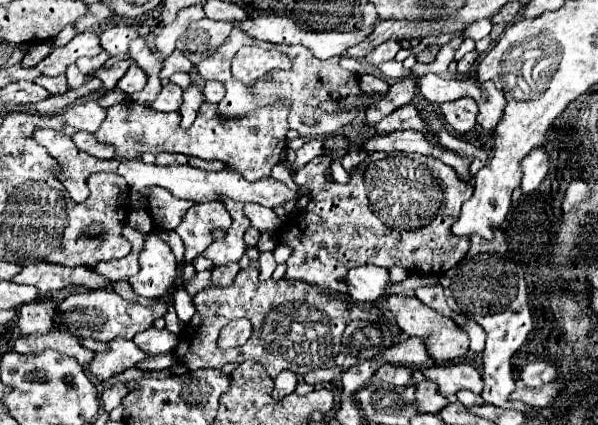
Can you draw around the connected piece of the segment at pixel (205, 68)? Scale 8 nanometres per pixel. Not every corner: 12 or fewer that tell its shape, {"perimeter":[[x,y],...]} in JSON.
{"perimeter":[[239,27],[213,55],[197,65],[205,81],[231,87],[231,59],[243,46],[268,43],[251,39]]}

